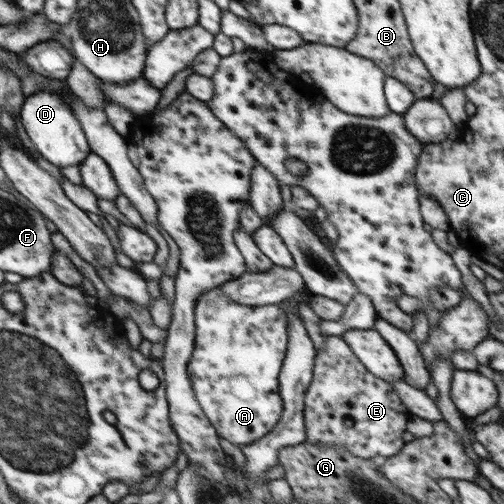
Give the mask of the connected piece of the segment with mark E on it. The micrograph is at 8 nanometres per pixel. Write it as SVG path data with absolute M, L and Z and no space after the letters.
M327 335L324 345L317 350L313 377L305 394L303 408L305 435L307 441L312 444L335 444L358 458L381 461L402 450L406 443L402 439L402 434L406 430L411 414L392 385L376 378L354 355L354 351L339 335Z

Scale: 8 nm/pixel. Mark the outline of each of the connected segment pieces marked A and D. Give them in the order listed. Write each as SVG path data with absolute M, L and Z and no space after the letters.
M211 288L197 300L196 346L189 360L189 379L197 401L212 421L217 434L239 447L253 443L270 432L281 419L283 400L279 393L279 372L286 358L288 319L278 304L238 304L222 288Z
M39 91L25 98L20 110L20 120L24 124L26 133L48 162L60 169L85 163L91 154L86 135L64 98L53 92Z

